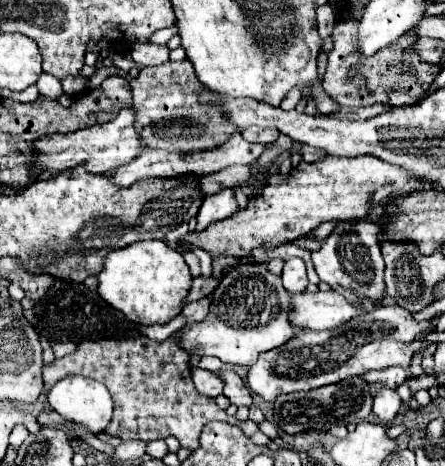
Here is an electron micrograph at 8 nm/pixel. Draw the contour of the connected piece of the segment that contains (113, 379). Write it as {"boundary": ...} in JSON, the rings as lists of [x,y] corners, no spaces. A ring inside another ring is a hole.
{"boundary":[[[148,337],[138,339],[84,339],[76,345],[72,355],[55,359],[52,364],[43,367],[44,384],[55,384],[69,374],[78,374],[102,381],[112,399],[114,399],[114,417],[108,427],[110,435],[116,435],[124,441],[130,439],[166,439],[174,435],[182,447],[196,449],[202,427],[208,421],[226,421],[238,425],[248,439],[256,445],[268,445],[270,439],[258,429],[254,421],[238,421],[236,417],[226,415],[212,397],[200,395],[190,377],[188,353],[178,347],[178,343],[168,337],[158,343]]]}

